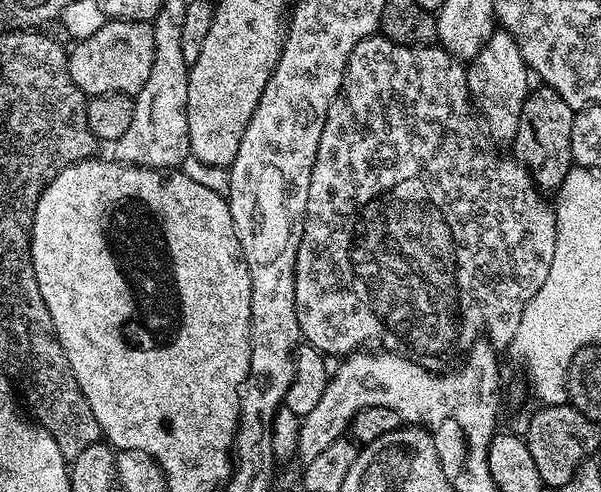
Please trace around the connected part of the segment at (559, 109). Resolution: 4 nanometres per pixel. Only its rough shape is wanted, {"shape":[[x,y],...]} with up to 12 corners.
{"shape":[[530,90],[512,158],[538,191],[556,192],[575,165],[575,108]]}

